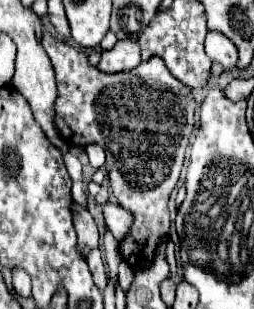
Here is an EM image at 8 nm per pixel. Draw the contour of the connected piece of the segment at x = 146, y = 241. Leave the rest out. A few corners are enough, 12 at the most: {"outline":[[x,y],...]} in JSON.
{"outline":[[49,32],[57,132],[103,146],[135,270],[169,234],[195,124],[159,56],[105,74]]}

